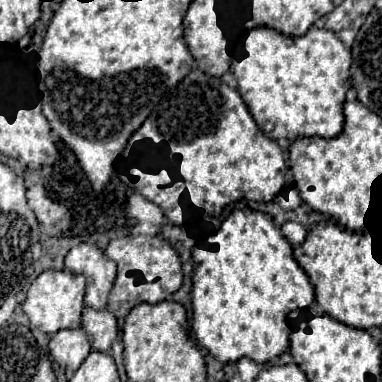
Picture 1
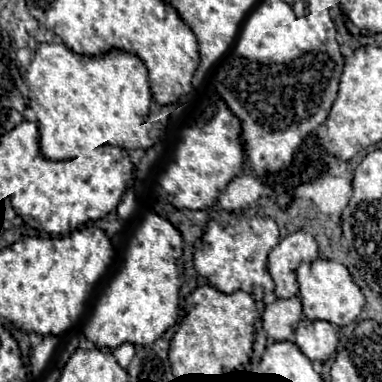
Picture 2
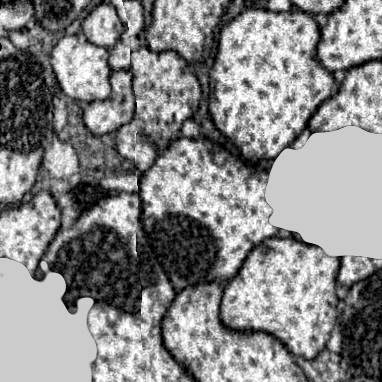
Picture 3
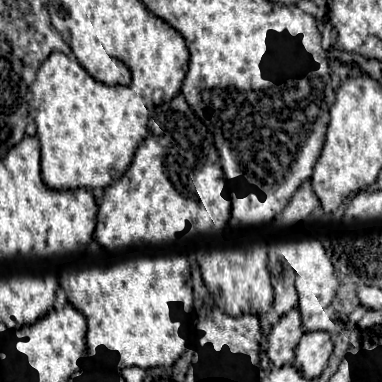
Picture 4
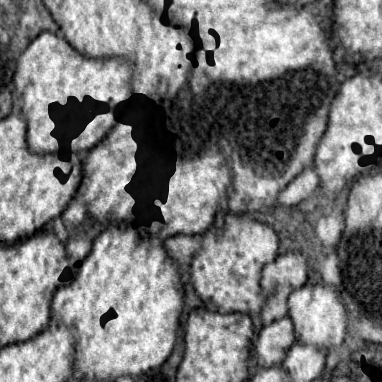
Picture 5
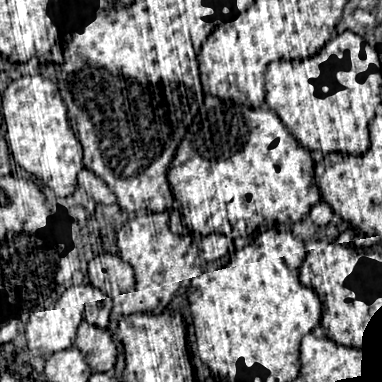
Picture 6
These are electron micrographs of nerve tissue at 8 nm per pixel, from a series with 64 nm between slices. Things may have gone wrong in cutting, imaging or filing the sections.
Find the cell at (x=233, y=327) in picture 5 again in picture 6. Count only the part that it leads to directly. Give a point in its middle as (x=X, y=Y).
(x=156, y=367)

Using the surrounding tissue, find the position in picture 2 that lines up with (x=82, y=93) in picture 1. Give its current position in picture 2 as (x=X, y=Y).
(x=297, y=76)

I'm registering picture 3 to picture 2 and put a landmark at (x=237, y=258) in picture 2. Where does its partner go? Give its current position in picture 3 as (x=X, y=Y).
(x=159, y=90)

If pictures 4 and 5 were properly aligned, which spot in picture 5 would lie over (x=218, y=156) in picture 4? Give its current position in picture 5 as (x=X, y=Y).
(x=224, y=144)

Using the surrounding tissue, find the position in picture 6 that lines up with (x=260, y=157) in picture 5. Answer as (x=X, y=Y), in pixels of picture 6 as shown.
(x=133, y=155)

